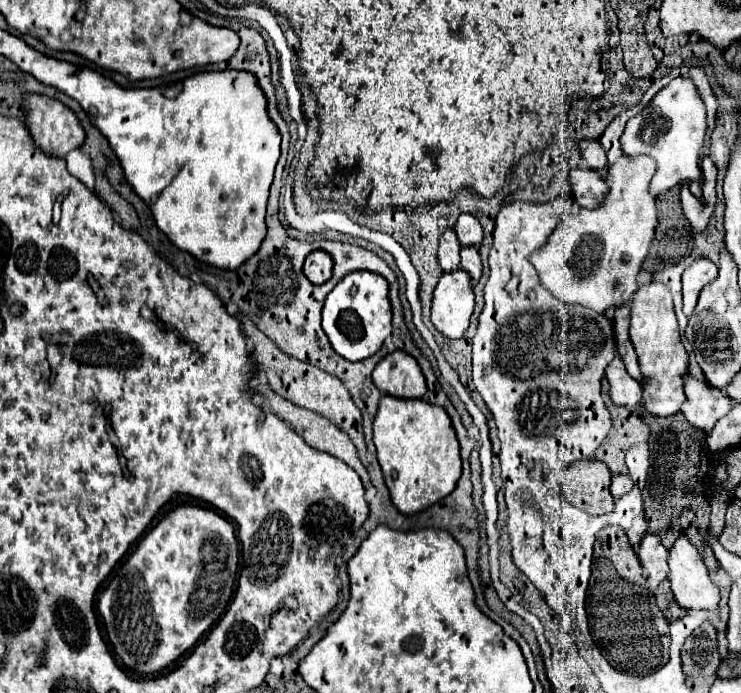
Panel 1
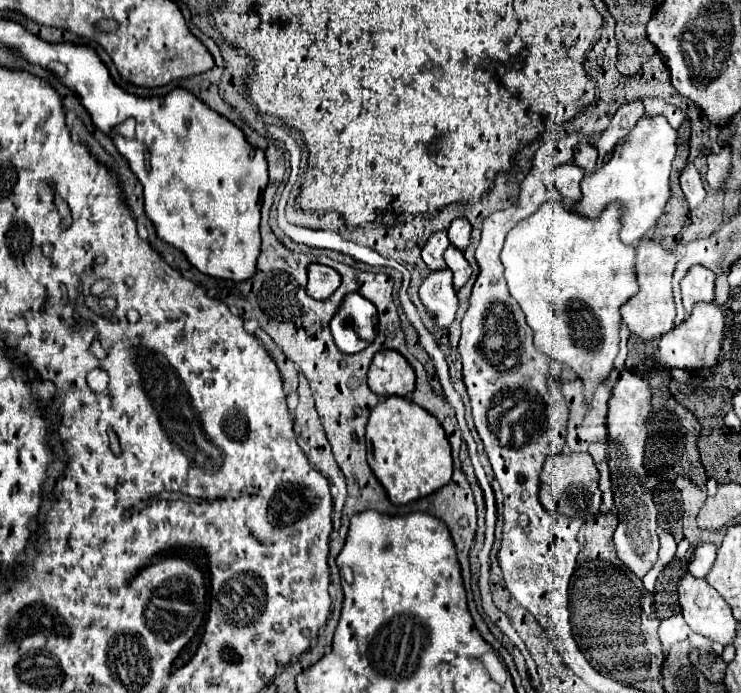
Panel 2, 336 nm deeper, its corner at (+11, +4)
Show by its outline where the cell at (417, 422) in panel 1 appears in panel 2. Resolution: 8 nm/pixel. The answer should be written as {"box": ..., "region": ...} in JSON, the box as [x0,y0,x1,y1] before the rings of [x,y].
{"box":[366,396,452,504],"region":[[[388,396],[372,410],[366,426],[368,464],[384,486],[392,504],[408,504],[424,498],[452,478],[452,456],[444,428],[432,414],[400,396]]]}

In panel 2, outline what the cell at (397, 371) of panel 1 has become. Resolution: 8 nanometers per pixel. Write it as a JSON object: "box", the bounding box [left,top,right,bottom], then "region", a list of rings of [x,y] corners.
{"box":[368,350,414,396],"region":[[[382,350],[372,358],[368,386],[378,396],[410,396],[414,392],[414,370],[396,350]]]}

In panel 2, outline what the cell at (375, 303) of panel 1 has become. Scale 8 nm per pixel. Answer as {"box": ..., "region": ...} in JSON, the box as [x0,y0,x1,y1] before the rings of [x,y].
{"box":[330,294,376,354],"region":[[[348,294],[330,322],[336,346],[346,354],[364,350],[376,336],[376,308],[360,294]]]}

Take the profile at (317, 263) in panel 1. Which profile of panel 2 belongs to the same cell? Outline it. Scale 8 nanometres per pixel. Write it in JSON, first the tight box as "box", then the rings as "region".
{"box":[308,264,340,300],"region":[[[312,264],[308,268],[308,294],[314,298],[314,300],[326,300],[330,298],[336,288],[340,286],[340,274],[328,266],[322,266],[322,264]]]}

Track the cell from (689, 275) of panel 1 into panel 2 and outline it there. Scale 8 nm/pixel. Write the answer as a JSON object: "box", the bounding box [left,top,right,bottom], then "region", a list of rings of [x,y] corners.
{"box":[682,266,716,314],"region":[[[692,266],[692,270],[688,270],[682,280],[682,300],[686,314],[692,312],[694,304],[714,300],[714,282],[716,274],[704,266]]]}

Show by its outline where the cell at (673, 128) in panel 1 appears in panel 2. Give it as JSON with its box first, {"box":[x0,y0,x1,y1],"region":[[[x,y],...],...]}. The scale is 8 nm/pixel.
{"box":[570,116,676,246],"region":[[[664,116],[640,118],[632,132],[616,146],[612,160],[604,168],[596,170],[592,176],[584,176],[582,200],[576,202],[570,210],[584,218],[596,218],[610,202],[620,200],[624,204],[620,240],[628,246],[636,244],[648,230],[656,226],[660,214],[664,212],[666,202],[672,196],[668,188],[668,176],[674,154],[676,154],[676,130],[666,122],[666,118]]]}

